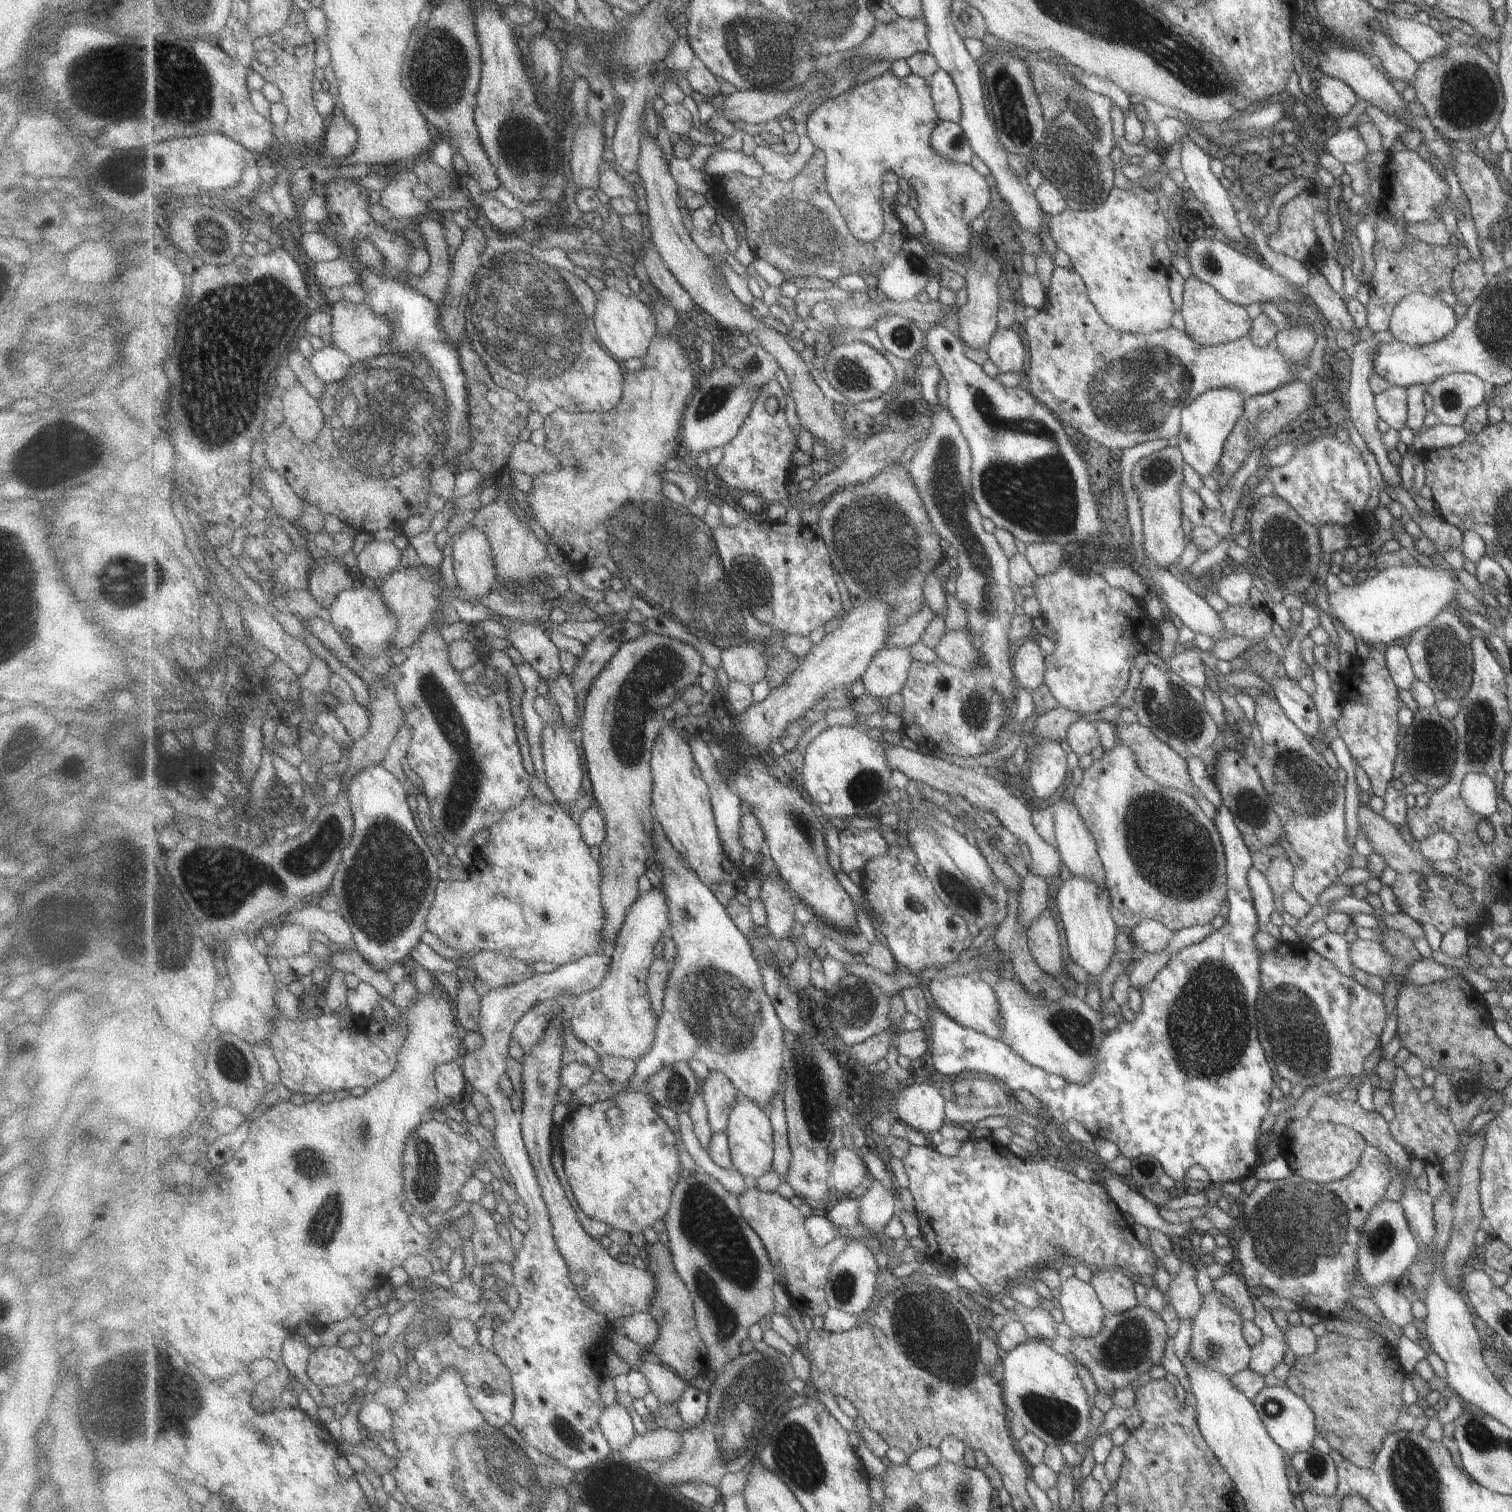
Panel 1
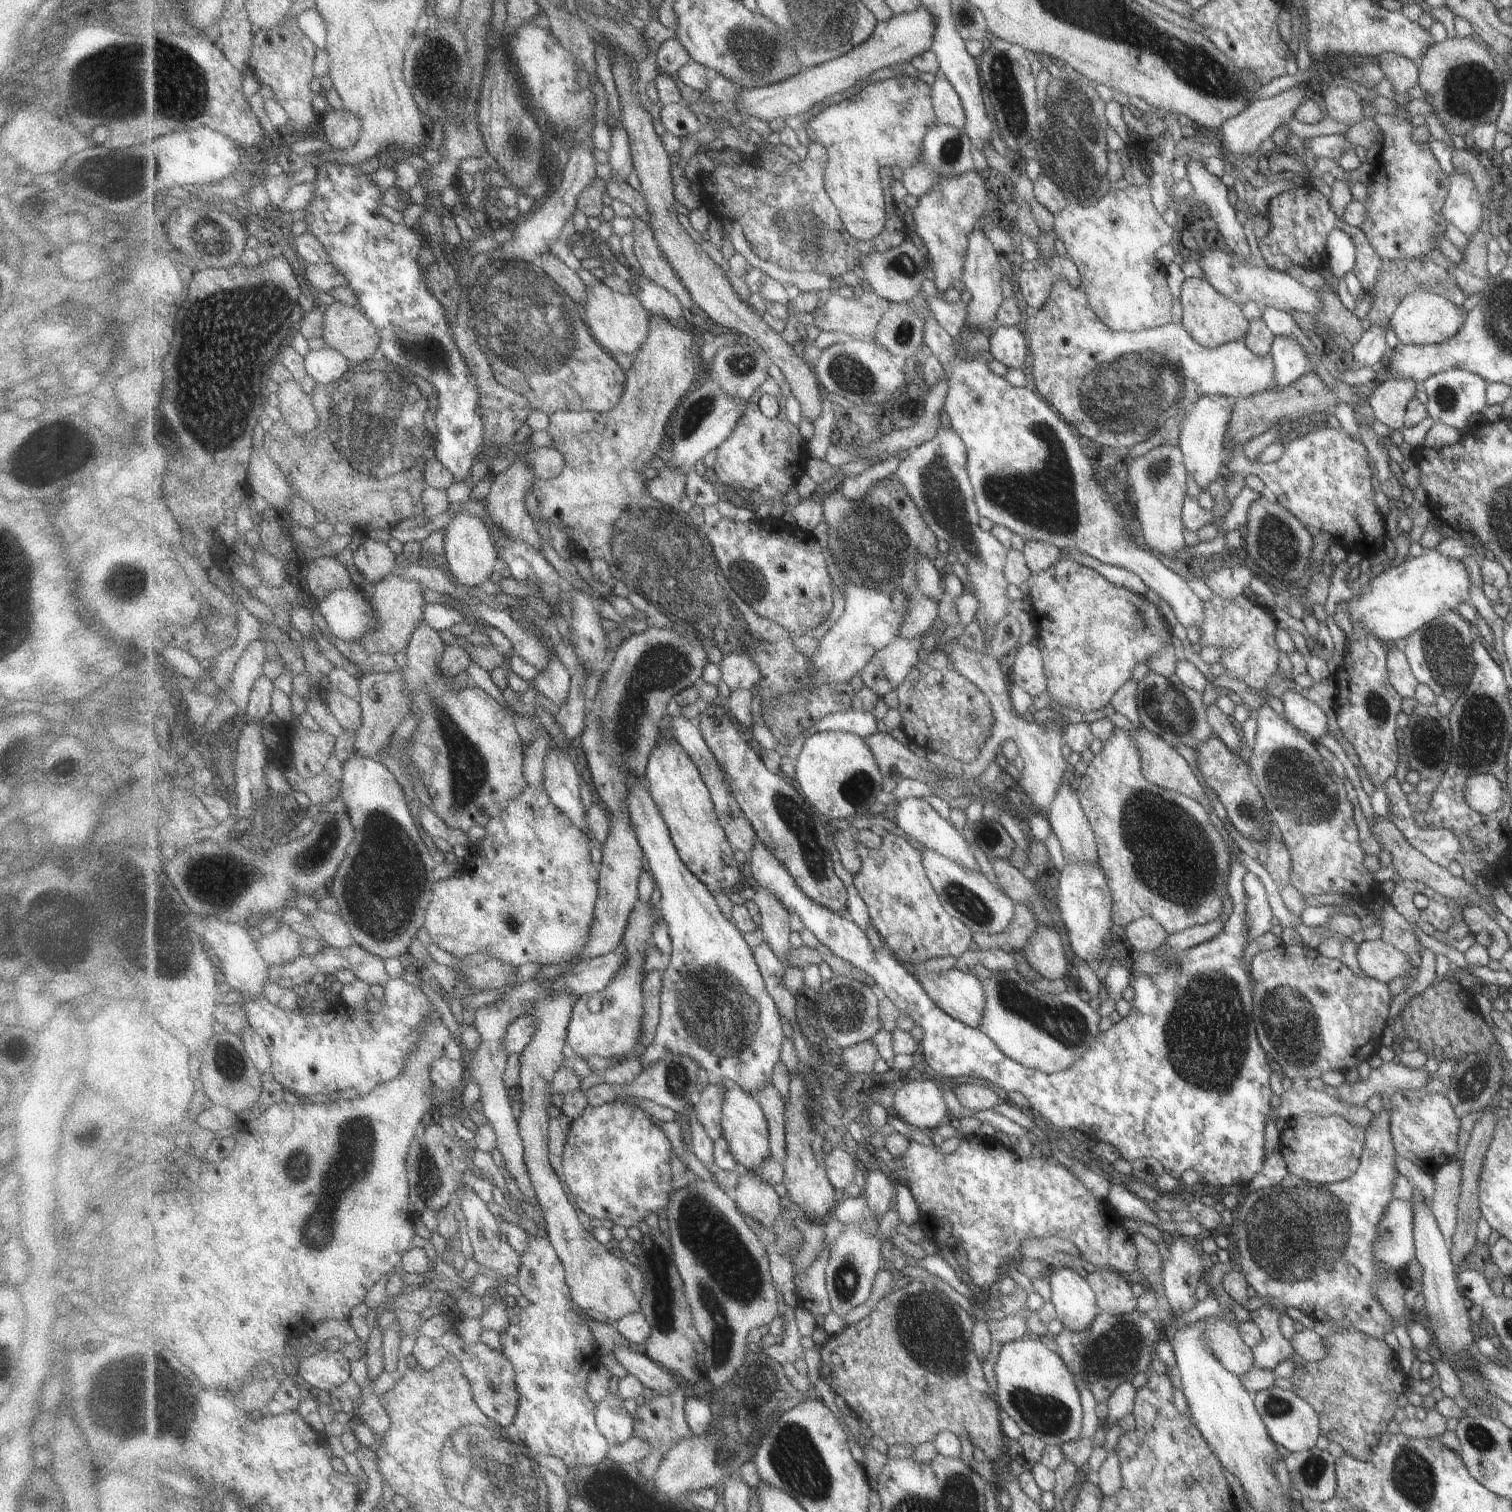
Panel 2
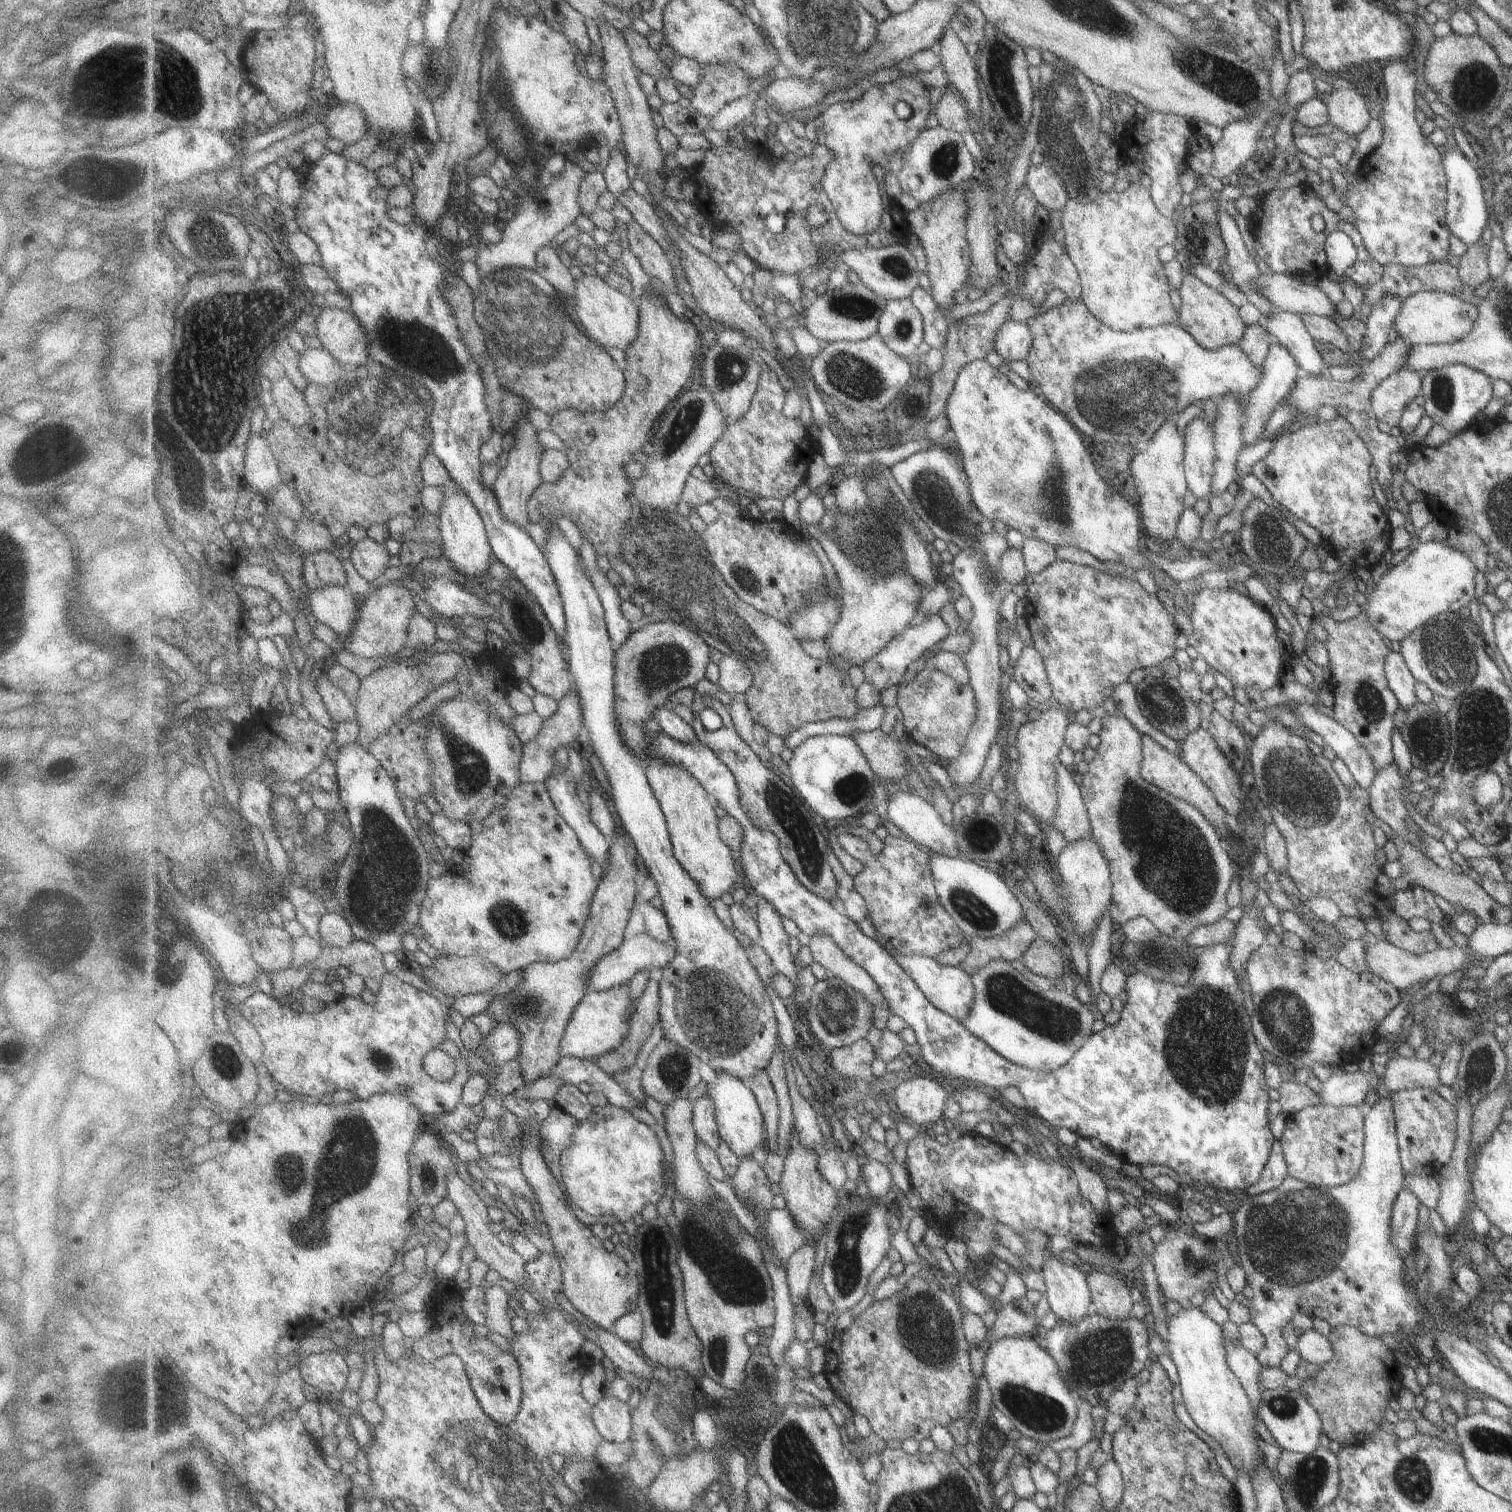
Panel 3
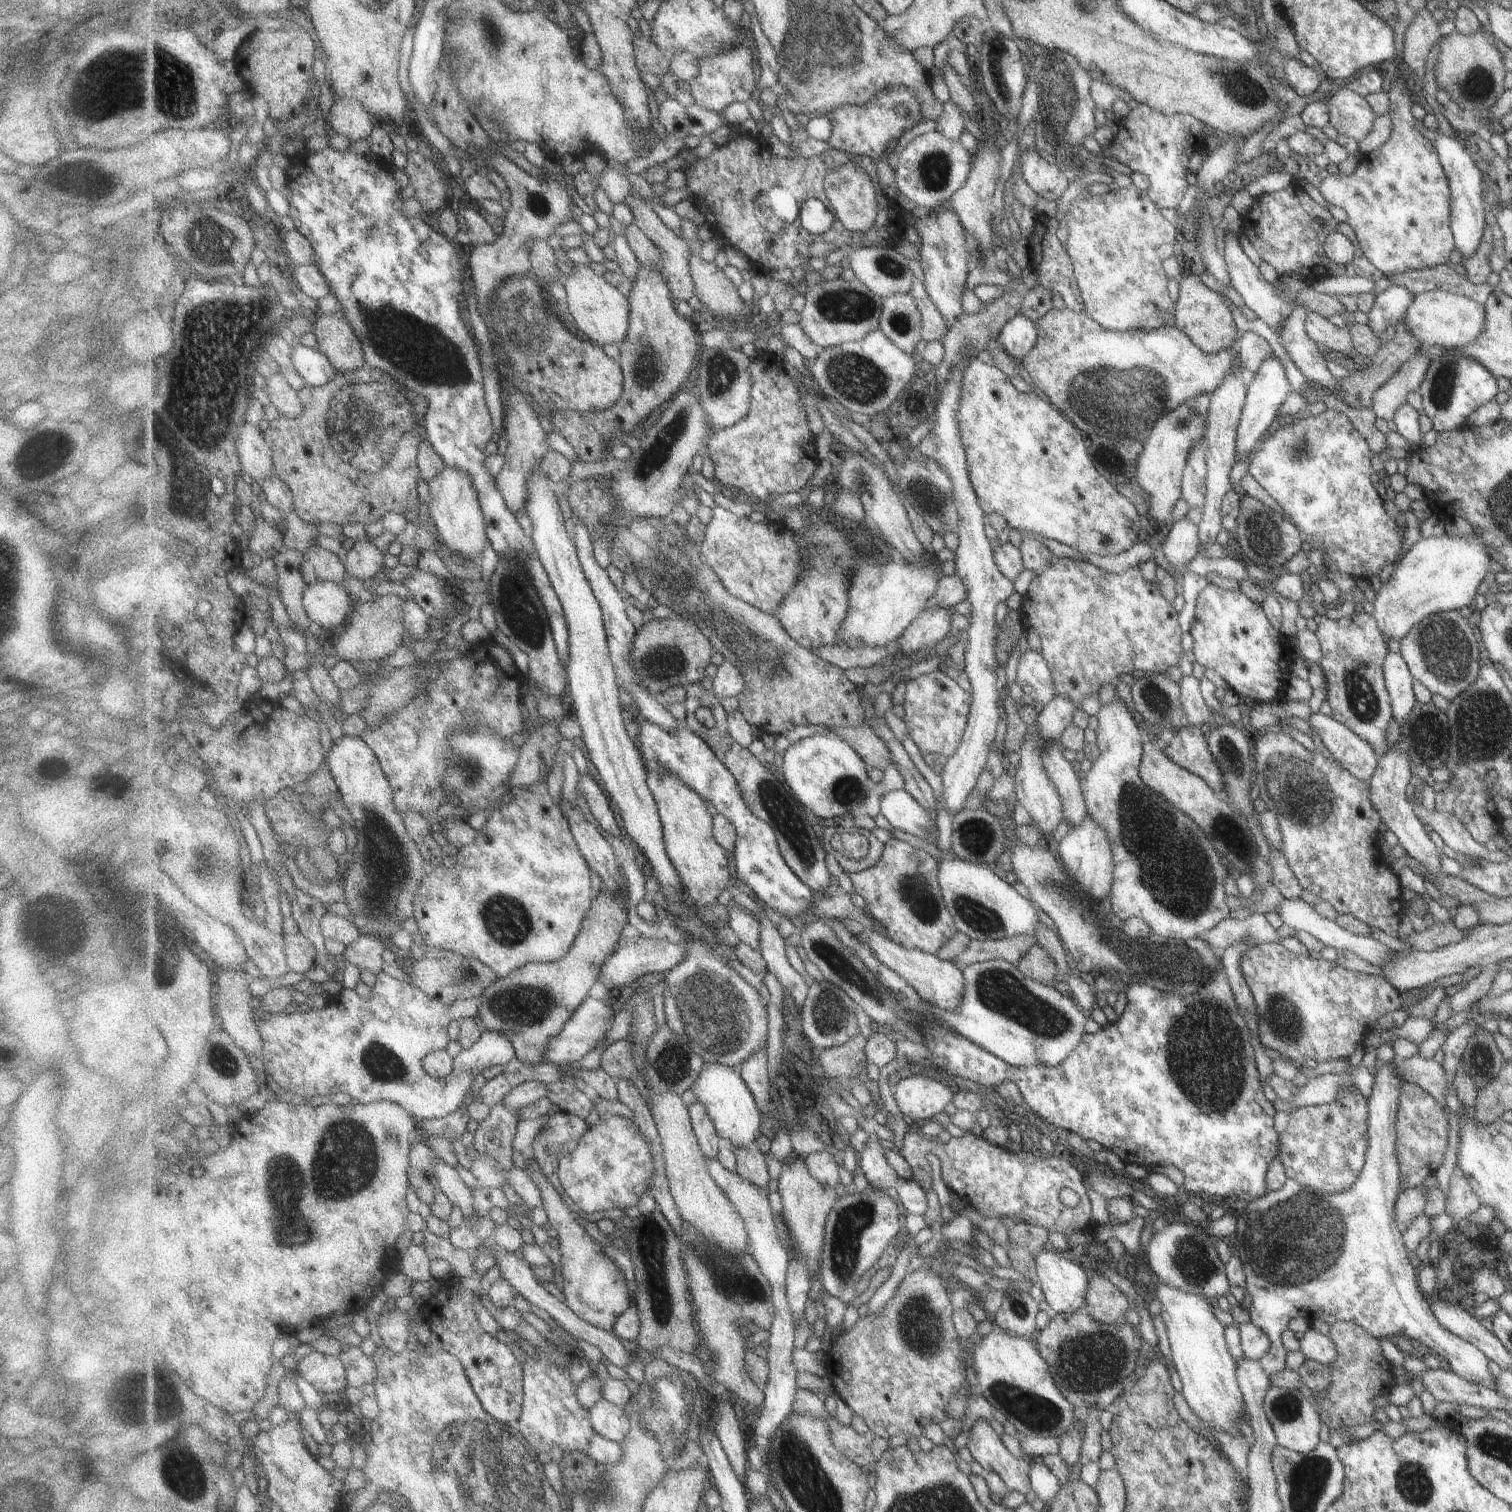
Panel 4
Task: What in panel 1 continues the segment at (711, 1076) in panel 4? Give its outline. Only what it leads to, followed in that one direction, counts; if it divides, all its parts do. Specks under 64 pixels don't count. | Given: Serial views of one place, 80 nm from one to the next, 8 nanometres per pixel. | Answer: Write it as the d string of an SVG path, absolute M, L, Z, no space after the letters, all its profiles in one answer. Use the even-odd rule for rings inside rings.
M739 1093L730 1114L726 1133L730 1138L734 1168L743 1177L751 1176L758 1179L773 1170L774 1127L771 1124L770 1115L762 1106L747 1098L743 1093Z

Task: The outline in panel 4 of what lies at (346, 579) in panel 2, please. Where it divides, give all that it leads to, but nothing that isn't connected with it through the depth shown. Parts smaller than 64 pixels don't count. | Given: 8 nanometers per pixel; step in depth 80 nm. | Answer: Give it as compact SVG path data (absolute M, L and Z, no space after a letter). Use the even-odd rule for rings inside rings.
M315 546L303 554L301 572L307 584L319 581L333 581L342 583L346 578L346 566L339 560L339 556L328 548Z

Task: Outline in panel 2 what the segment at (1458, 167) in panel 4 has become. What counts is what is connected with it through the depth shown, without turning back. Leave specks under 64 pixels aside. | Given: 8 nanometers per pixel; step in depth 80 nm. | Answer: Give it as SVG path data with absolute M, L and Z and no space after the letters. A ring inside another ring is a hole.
M1454 165L1452 171L1448 176L1448 193L1440 211L1447 223L1470 238L1478 229L1488 202L1479 198L1467 175L1455 169Z

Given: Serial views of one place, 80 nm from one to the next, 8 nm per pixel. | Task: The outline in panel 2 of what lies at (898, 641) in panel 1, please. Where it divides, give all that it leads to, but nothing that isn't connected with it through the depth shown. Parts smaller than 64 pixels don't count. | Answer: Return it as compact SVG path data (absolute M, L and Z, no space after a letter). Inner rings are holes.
M919 595L912 604L899 636L905 639L921 639L934 626L937 619L937 599Z

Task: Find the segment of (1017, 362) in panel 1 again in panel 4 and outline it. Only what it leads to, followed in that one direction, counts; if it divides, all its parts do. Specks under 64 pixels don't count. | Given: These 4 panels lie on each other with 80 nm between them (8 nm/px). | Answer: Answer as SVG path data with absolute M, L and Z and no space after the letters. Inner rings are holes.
M1019 314L1001 329L998 339L1003 350L1013 358L1023 360L1034 349L1038 341L1038 330L1033 320Z

